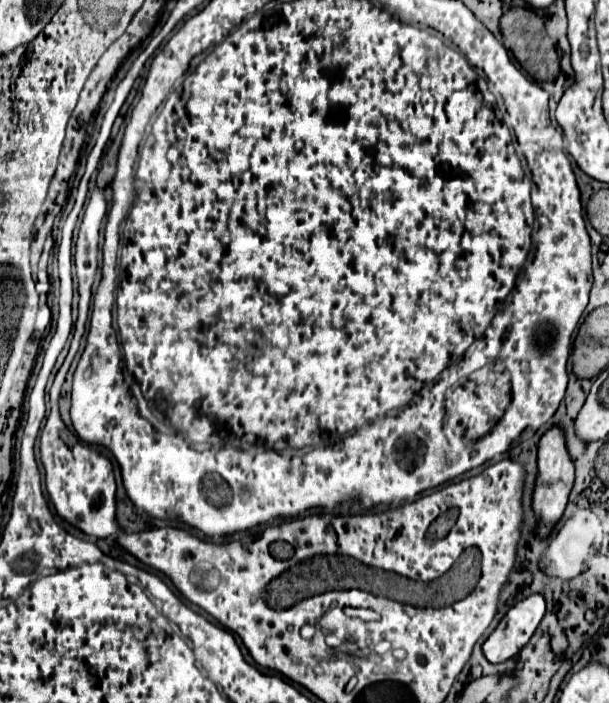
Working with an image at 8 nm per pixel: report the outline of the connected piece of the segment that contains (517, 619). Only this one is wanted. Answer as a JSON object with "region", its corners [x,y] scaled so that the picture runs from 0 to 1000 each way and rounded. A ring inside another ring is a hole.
{"region":[[[885,844],[869,846],[865,852],[846,858],[833,869],[833,875],[819,883],[816,895],[793,915],[796,935],[806,943],[819,943],[849,932],[878,900],[892,875],[895,875],[895,852]]]}

